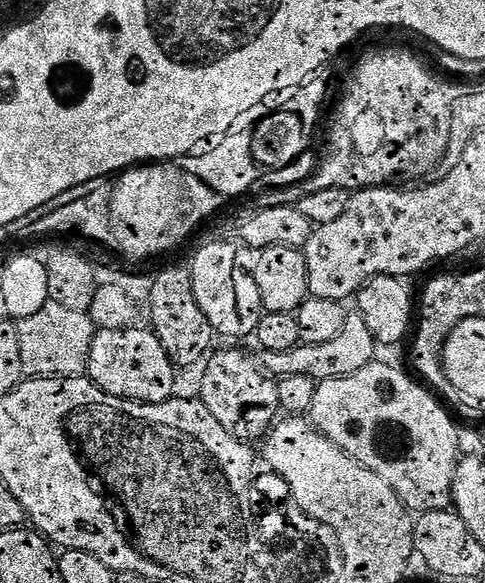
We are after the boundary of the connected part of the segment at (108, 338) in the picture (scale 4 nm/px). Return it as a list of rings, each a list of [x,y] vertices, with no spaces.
[[[103,328],[103,342],[99,342],[103,350],[90,352],[91,378],[100,391],[103,390],[112,399],[128,398],[135,404],[145,404],[145,392],[137,390],[137,382],[131,384],[129,378],[159,378],[159,382],[167,382],[167,394],[170,398],[177,394],[177,367],[167,355],[167,350],[161,344],[161,340],[150,329],[136,328],[128,330],[125,334],[112,334]]]

